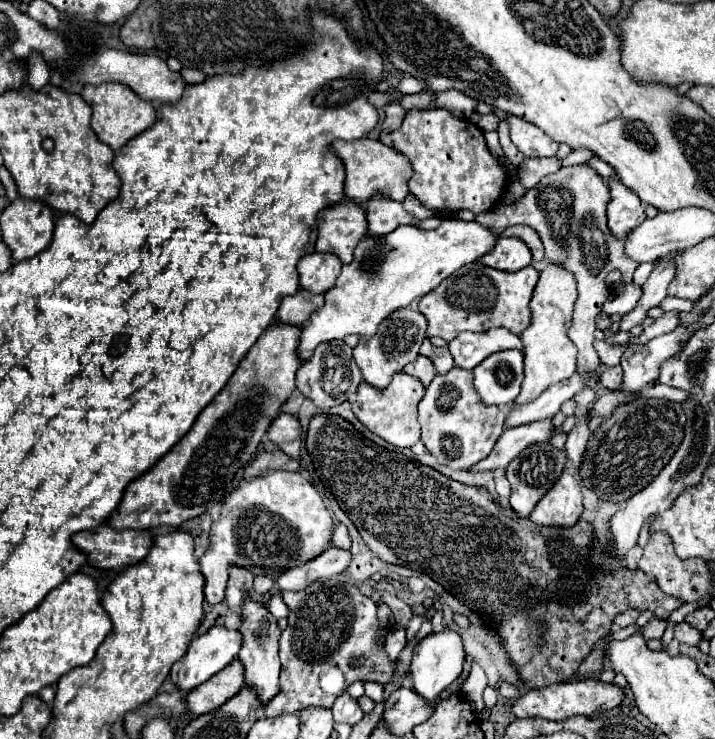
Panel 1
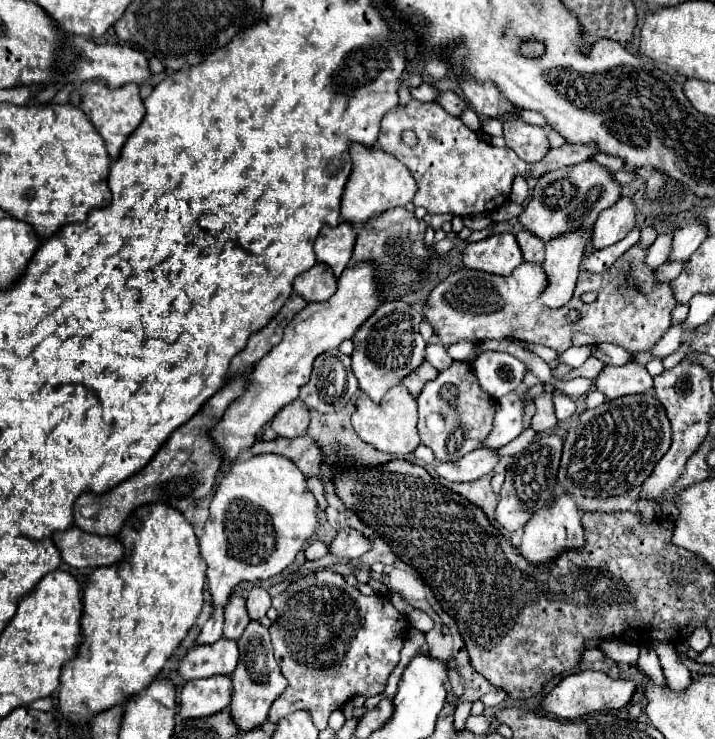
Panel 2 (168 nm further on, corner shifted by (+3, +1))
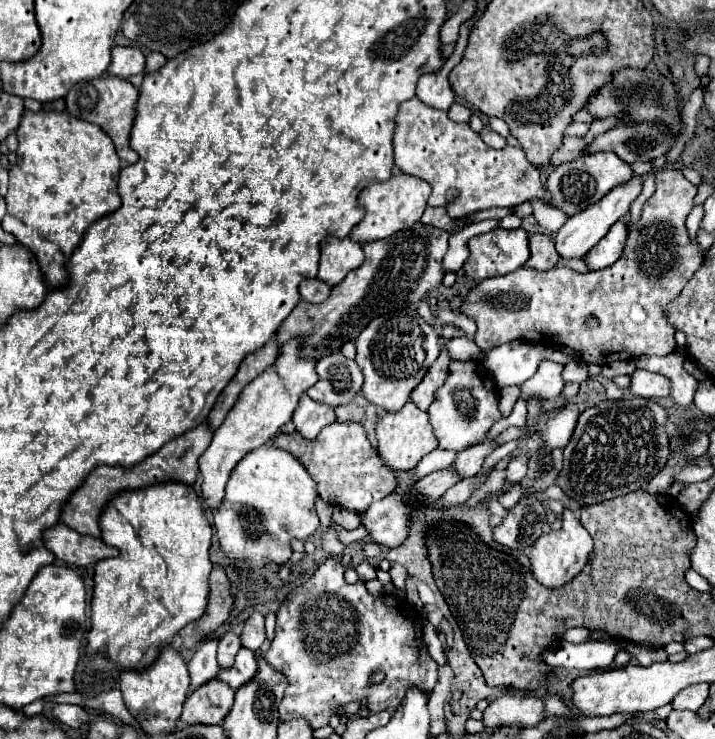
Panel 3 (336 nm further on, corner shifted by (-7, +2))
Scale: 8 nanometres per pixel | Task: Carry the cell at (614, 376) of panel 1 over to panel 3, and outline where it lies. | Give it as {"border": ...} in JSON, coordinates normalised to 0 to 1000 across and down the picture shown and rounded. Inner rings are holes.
{"border":[[[887,501],[881,506],[881,520],[878,528],[887,536],[898,536],[898,539],[923,539],[923,536],[934,536],[934,517],[929,509],[923,506],[912,506],[906,501]]]}

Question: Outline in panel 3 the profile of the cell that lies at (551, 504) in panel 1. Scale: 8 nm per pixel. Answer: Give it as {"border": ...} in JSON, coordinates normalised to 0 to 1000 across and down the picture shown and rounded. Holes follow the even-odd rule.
{"border":[[[789,690],[786,714],[783,717],[769,717],[747,733],[747,739],[738,750],[741,769],[744,769],[747,779],[752,782],[752,788],[758,788],[766,796],[780,796],[780,793],[789,793],[794,785],[800,785],[817,769],[817,763],[825,755],[828,742],[831,742],[828,739],[828,725],[811,709],[811,701],[800,690]]]}

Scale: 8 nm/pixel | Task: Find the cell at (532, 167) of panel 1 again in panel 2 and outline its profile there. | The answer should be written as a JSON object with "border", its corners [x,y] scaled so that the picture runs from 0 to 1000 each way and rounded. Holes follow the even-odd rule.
{"border":[[[789,194],[780,202],[769,202],[766,210],[758,218],[741,223],[741,237],[755,240],[766,231],[806,223],[806,221],[814,221],[814,218],[825,215],[834,207],[836,204],[834,204],[834,199],[828,199],[828,194],[822,194],[822,196],[820,194]]]}

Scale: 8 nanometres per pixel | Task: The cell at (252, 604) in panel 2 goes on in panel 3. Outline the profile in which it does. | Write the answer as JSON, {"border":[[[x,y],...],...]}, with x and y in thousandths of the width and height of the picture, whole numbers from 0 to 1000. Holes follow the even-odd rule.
{"border":[[[358,825],[358,828],[352,828],[352,834],[341,844],[341,853],[338,853],[338,874],[350,877],[350,880],[361,880],[369,866],[372,866],[369,831],[364,831]]]}

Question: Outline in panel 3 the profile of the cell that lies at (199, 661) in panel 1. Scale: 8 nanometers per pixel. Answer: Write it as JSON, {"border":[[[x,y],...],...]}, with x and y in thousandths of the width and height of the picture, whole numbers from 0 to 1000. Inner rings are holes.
{"border":[[[336,877],[336,882],[330,885],[327,901],[308,907],[305,917],[313,920],[316,926],[322,926],[324,931],[336,931],[358,912],[358,907],[361,907],[358,885],[352,885],[352,880],[347,880],[347,877]]]}

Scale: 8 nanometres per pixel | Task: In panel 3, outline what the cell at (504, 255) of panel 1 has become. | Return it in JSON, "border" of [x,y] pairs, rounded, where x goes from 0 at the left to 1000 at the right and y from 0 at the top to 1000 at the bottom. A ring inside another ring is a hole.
{"border":[[[694,309],[688,314],[657,322],[655,327],[657,346],[649,355],[652,373],[660,379],[691,376],[702,371],[713,371],[736,357],[738,338],[738,317],[736,311],[702,311]]]}

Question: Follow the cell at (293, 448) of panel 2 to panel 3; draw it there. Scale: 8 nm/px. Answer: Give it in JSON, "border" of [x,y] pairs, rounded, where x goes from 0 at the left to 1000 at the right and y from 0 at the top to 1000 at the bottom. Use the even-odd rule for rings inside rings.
{"border":[[[467,571],[456,576],[439,595],[422,593],[417,585],[408,587],[389,587],[380,593],[386,606],[394,606],[414,617],[434,644],[445,652],[448,674],[464,685],[509,693],[520,679],[534,677],[554,660],[551,641],[534,631],[529,612],[512,593],[512,585],[498,571]]]}

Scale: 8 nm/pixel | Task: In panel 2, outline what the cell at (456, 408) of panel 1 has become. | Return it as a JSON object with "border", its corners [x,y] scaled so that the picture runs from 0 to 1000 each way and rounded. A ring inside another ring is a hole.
{"border":[[[632,491],[627,499],[615,502],[607,516],[593,521],[585,537],[585,559],[590,602],[601,605],[613,624],[641,624],[646,616],[669,608],[688,583],[691,540],[680,529],[671,529],[669,513],[655,491]]]}

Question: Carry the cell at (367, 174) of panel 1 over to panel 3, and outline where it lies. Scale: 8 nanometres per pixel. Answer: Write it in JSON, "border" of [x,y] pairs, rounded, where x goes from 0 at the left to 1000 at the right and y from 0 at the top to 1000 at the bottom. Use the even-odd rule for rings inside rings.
{"border":[[[557,233],[557,238],[548,238],[543,246],[515,252],[501,265],[501,276],[512,290],[503,298],[503,303],[495,306],[495,311],[490,314],[490,322],[495,322],[498,327],[515,327],[515,325],[531,325],[531,322],[548,319],[557,311],[573,309],[579,300],[587,298],[590,287],[596,284],[596,271],[601,265],[601,257],[604,254],[599,246],[565,233]]]}

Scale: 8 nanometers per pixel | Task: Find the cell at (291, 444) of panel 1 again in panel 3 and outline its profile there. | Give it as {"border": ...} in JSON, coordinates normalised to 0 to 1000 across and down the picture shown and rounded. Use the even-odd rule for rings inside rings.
{"border":[[[422,533],[408,571],[414,576],[414,585],[420,585],[425,593],[439,593],[453,576],[470,571],[470,560],[462,549],[445,547],[434,541],[434,536]]]}

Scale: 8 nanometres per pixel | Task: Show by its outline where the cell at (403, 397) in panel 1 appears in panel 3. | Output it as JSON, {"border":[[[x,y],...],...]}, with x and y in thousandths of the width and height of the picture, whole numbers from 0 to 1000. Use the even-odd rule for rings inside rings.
{"border":[[[568,544],[568,549],[557,558],[540,558],[526,571],[526,593],[529,593],[529,614],[543,633],[551,636],[573,636],[613,604],[599,571],[599,560],[590,558],[579,544]]]}

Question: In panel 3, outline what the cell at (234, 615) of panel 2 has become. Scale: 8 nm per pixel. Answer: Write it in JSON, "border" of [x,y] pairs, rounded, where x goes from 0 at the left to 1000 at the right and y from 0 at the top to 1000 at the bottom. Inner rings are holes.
{"border":[[[316,855],[313,861],[310,861],[310,866],[308,866],[308,874],[305,874],[305,899],[310,901],[310,904],[316,904],[316,901],[324,901],[327,899],[327,890],[330,890],[330,885],[333,885],[333,880],[336,880],[336,858],[330,858],[330,855]]]}

